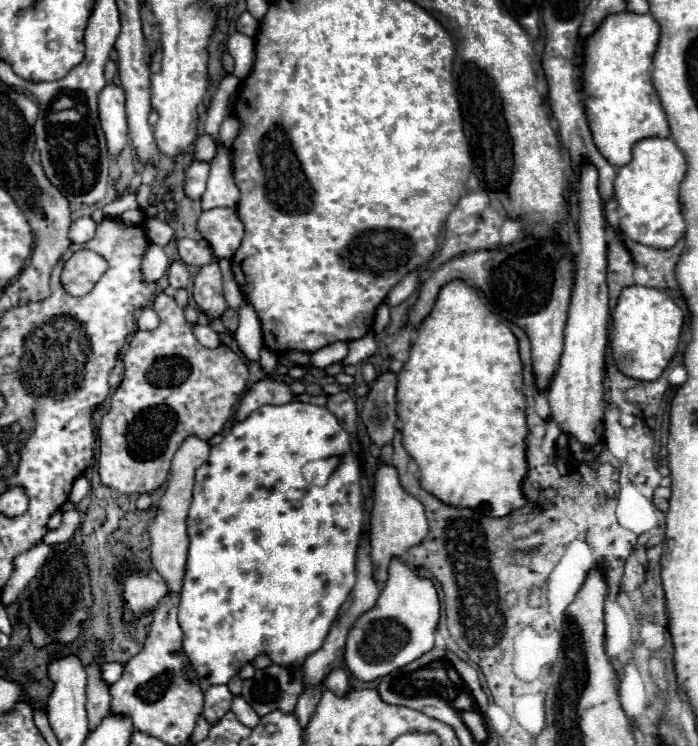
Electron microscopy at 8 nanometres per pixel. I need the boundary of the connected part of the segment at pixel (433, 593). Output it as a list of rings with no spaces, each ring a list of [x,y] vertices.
[[[400,557],[392,559],[388,569],[388,581],[376,601],[376,607],[368,609],[350,627],[344,661],[354,679],[370,683],[386,677],[434,647],[434,633],[440,621],[440,599],[434,583],[422,577],[416,567],[410,567]]]

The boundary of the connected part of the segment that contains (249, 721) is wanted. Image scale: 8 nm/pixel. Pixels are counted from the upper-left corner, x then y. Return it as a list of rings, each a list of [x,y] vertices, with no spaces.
[[[236,695],[234,699],[232,699],[232,709],[230,709],[236,717],[238,717],[238,721],[240,723],[244,723],[246,727],[256,727],[258,725],[258,721],[260,721],[260,717],[256,715],[256,711],[246,703],[246,699],[242,697],[242,695]]]

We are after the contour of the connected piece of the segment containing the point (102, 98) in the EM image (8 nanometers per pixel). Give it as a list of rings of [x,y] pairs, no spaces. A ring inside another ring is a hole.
[[[108,83],[98,95],[100,123],[106,133],[108,151],[118,155],[128,143],[128,125],[126,125],[126,91],[120,85]]]

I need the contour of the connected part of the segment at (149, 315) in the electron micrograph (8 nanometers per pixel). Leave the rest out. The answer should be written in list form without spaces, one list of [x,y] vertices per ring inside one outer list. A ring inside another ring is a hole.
[[[144,307],[138,319],[138,329],[142,331],[152,331],[158,327],[158,315],[152,311],[152,307]]]

